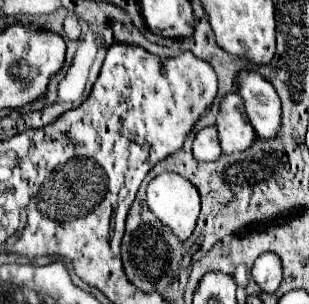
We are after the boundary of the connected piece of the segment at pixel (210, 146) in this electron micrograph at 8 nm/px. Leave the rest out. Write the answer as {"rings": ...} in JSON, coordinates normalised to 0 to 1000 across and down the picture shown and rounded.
{"rings":[[[663,418],[638,438],[638,451],[625,464],[625,516],[638,530],[663,530],[663,536],[702,530],[702,516],[715,516],[715,484],[709,484],[696,418]]]}

